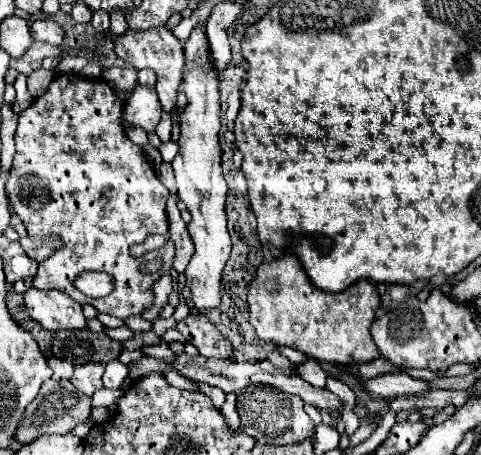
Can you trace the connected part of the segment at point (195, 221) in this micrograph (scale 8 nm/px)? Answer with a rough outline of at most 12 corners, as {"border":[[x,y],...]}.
{"border":[[204,24],[184,42],[178,196],[198,312],[222,304],[230,256],[220,72]]}

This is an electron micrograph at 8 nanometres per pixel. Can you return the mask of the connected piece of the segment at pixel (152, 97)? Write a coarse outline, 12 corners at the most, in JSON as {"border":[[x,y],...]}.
{"border":[[136,86],[124,102],[122,124],[154,132],[162,106],[156,90]]}

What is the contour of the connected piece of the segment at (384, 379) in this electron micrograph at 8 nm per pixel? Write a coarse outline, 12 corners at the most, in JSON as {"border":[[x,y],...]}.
{"border":[[380,374],[360,382],[372,394],[396,398],[424,394],[432,386],[408,374]]}

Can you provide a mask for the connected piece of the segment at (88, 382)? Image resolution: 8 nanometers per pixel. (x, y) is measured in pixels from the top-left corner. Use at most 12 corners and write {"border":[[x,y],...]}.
{"border":[[104,364],[76,366],[72,384],[86,396],[102,388]]}

